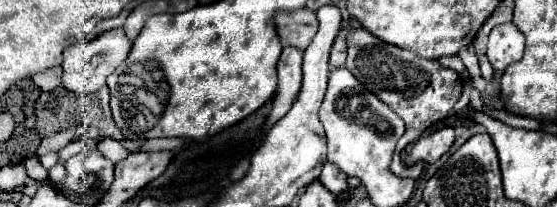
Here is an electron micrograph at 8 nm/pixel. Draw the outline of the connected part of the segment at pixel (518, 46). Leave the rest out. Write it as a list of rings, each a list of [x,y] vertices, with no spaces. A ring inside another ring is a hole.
[[[513,22],[499,24],[491,30],[487,42],[487,58],[493,70],[505,70],[509,64],[521,60],[523,50],[525,50],[525,38],[513,26]]]

